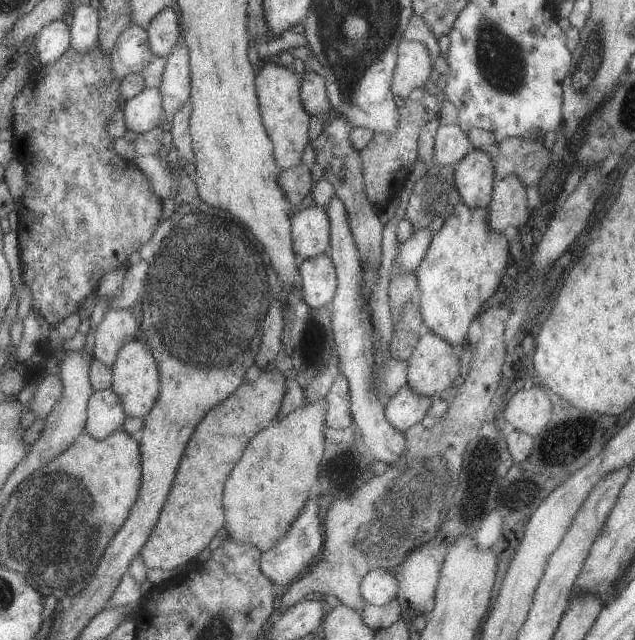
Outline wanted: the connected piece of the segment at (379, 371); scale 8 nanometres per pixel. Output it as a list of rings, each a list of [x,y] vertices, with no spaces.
[[[416,159],[414,165],[412,165],[412,173],[408,175],[402,191],[400,191],[400,203],[398,203],[398,209],[394,213],[394,217],[384,225],[382,229],[382,261],[380,261],[380,267],[378,267],[378,273],[376,273],[376,283],[372,287],[372,291],[368,293],[368,307],[370,307],[370,323],[372,323],[372,343],[374,343],[374,387],[378,391],[378,397],[386,403],[392,395],[396,395],[402,387],[406,387],[406,371],[408,371],[408,363],[406,361],[398,361],[396,357],[390,355],[390,339],[392,339],[392,331],[394,331],[394,323],[392,323],[392,317],[390,317],[390,307],[388,307],[388,287],[390,287],[390,269],[394,265],[394,259],[396,259],[396,251],[400,247],[398,239],[396,239],[396,223],[404,217],[406,213],[406,201],[412,193],[412,187],[414,183],[428,171],[428,165],[422,161],[422,159]]]

